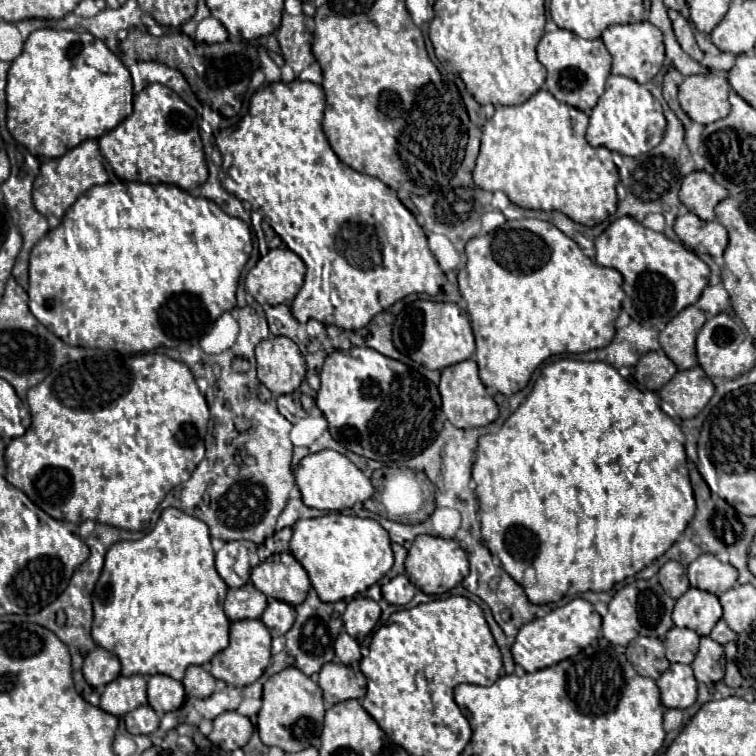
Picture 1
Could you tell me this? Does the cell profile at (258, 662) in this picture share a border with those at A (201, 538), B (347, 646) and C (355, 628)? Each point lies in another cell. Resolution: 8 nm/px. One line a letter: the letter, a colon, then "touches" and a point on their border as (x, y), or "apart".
A: touches (225, 647)
B: apart
C: apart

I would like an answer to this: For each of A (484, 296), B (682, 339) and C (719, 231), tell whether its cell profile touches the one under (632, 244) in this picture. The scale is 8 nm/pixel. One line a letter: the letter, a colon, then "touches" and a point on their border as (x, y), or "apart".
A: touches (619, 272)
B: touches (674, 316)
C: touches (690, 248)

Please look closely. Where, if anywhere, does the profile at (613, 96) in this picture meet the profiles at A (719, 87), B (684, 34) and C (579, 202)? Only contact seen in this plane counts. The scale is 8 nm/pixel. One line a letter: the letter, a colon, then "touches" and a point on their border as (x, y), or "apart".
A: apart
B: apart
C: touches (593, 145)

